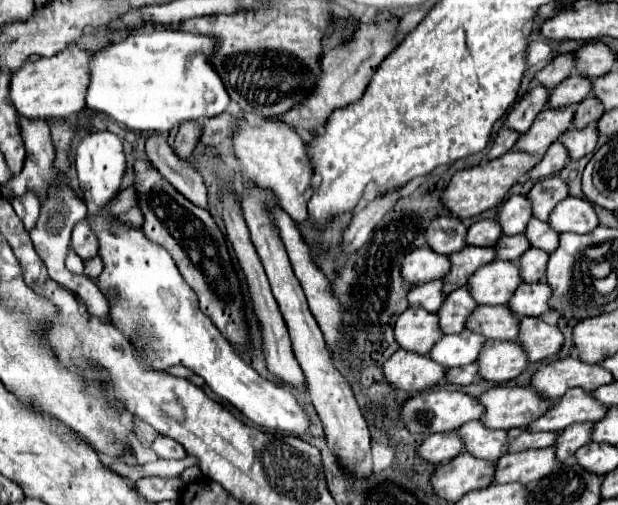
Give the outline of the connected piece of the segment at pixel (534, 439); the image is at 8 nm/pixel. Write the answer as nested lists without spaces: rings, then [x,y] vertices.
[[[512,428],[508,430],[510,438],[512,438],[512,450],[528,450],[528,448],[548,448],[556,442],[560,432],[530,432],[524,428]]]

